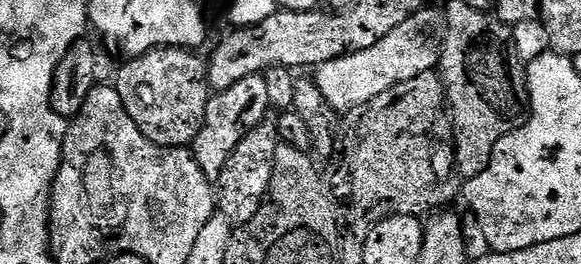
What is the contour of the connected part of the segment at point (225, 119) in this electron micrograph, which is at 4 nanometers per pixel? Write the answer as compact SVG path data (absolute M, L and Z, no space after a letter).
M264 75L248 77L235 83L230 89L214 92L210 96L205 122L191 146L197 162L207 176L211 179L220 178L235 147L239 147L241 140L270 116L269 109L271 110L271 94Z

